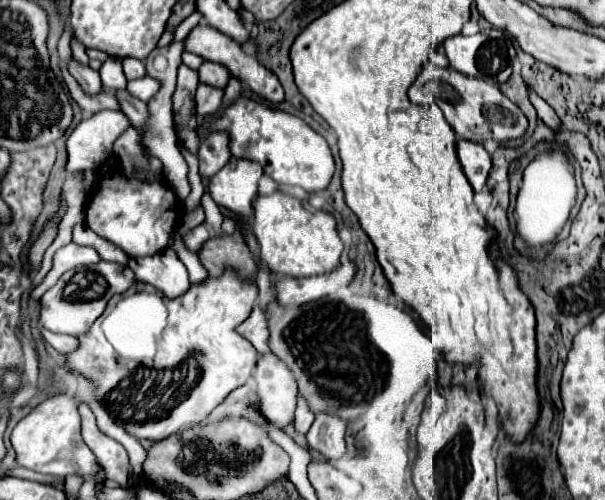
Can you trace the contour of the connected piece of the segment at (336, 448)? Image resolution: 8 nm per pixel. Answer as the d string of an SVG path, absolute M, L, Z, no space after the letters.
M316 413L316 419L308 431L308 443L312 449L320 451L326 459L338 459L346 451L344 433L346 421L330 413Z

